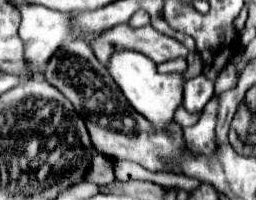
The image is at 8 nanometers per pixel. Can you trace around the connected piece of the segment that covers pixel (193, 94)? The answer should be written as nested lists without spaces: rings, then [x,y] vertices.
[[[205,74],[185,82],[183,90],[183,106],[187,112],[197,114],[203,110],[203,106],[209,102],[214,94],[214,82],[209,80]]]

